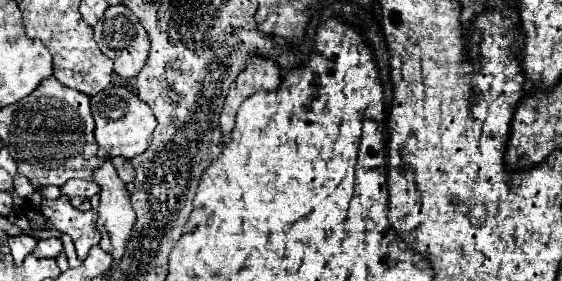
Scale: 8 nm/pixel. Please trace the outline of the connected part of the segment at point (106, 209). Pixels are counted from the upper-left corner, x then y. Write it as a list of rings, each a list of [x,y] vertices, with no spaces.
[[[105,159],[103,165],[93,171],[93,183],[97,183],[101,187],[101,193],[99,193],[101,199],[99,199],[99,207],[97,207],[97,213],[99,213],[97,227],[99,227],[99,233],[101,233],[99,247],[109,251],[113,255],[113,263],[117,263],[121,259],[123,251],[125,251],[127,239],[131,237],[131,227],[135,223],[135,211],[129,203],[129,193],[125,189],[125,183],[119,179],[111,159]]]

